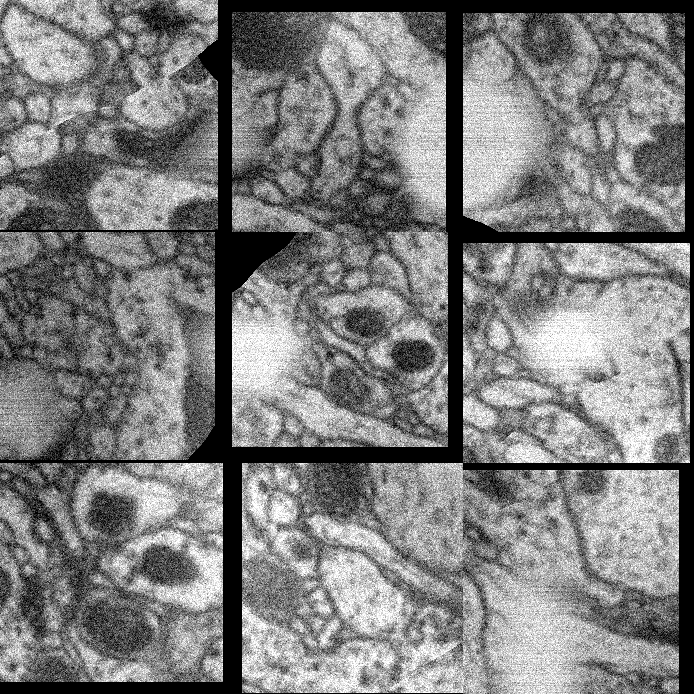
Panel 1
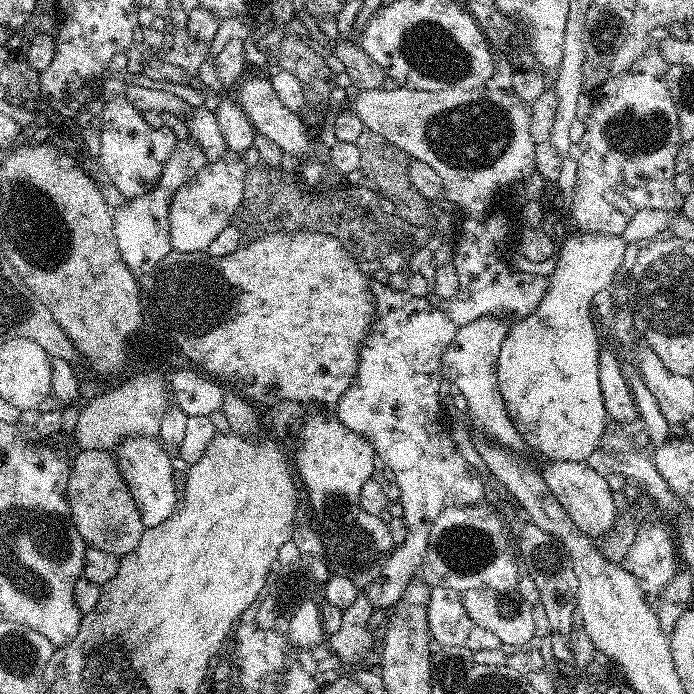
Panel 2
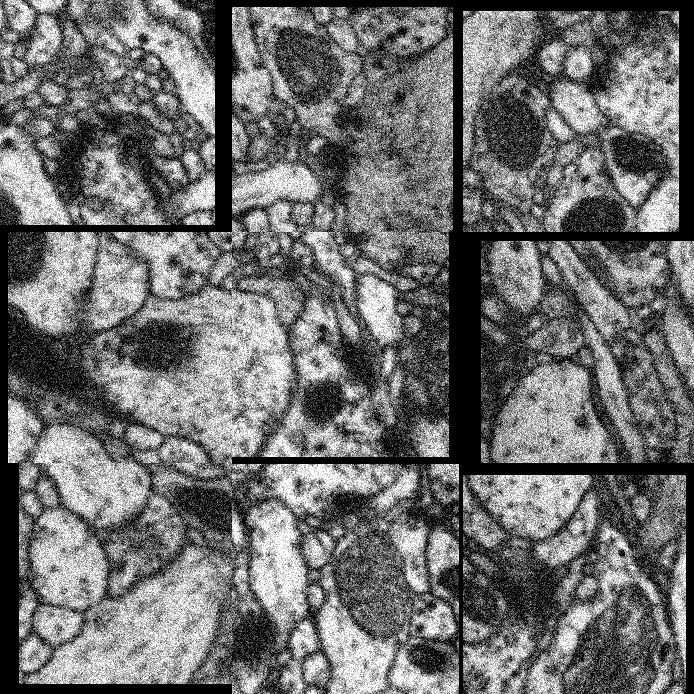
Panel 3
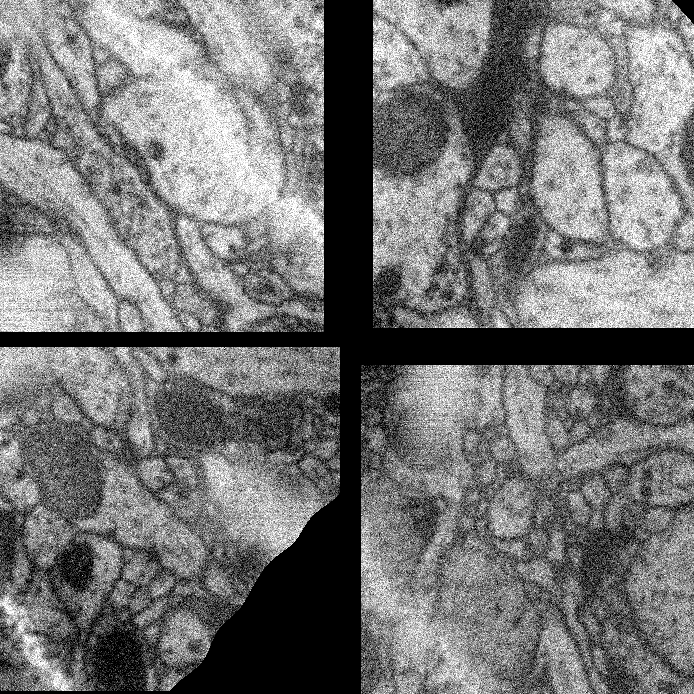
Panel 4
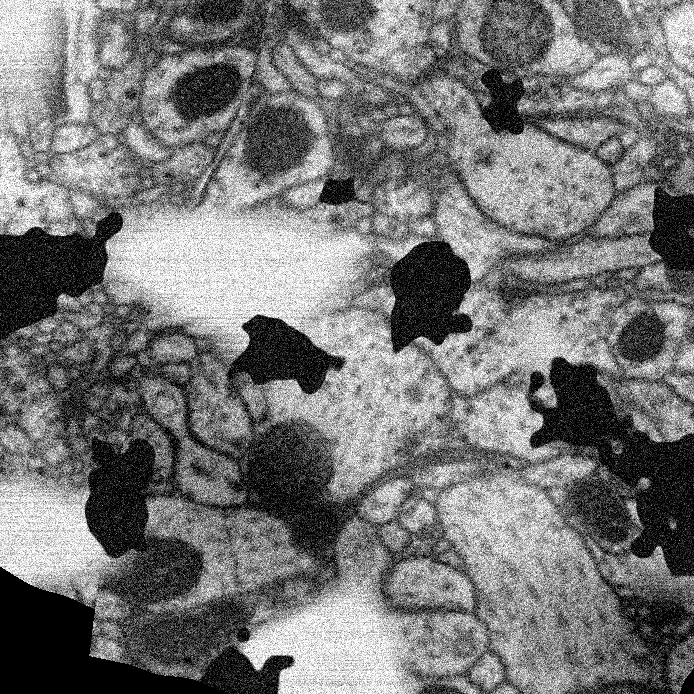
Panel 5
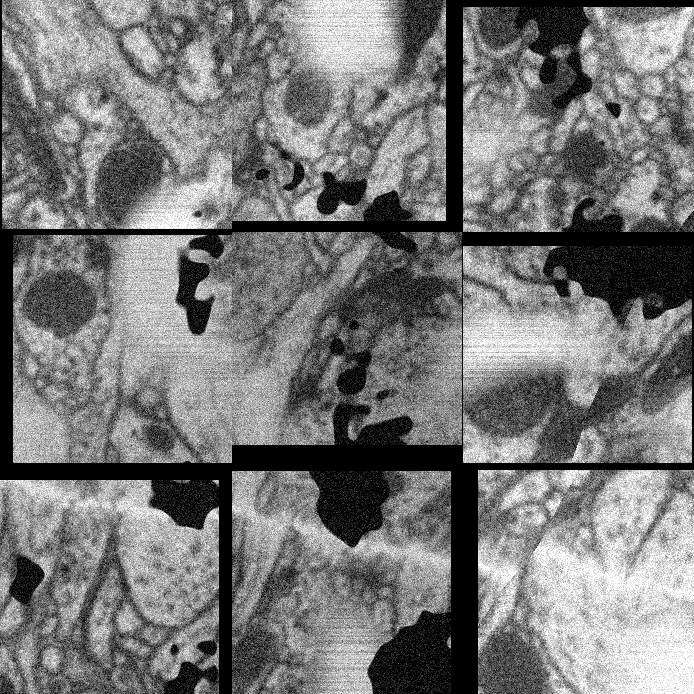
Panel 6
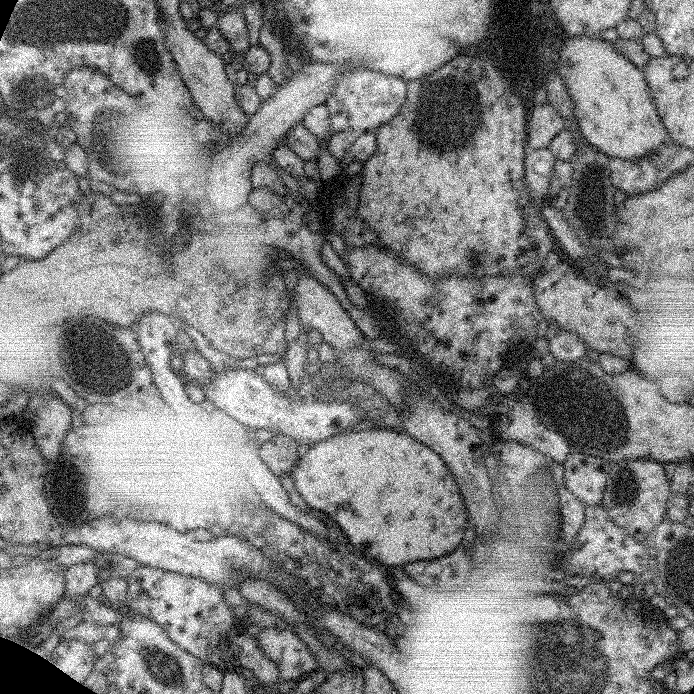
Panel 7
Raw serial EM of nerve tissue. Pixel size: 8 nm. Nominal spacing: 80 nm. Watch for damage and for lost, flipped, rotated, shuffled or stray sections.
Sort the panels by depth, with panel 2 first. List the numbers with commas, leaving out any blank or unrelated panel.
2, 5, 1, 6, 4, 7, 3

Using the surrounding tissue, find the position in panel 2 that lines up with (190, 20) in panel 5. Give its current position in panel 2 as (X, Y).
(497, 9)

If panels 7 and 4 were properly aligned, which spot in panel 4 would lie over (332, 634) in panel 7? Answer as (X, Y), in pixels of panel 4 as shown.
(102, 266)

